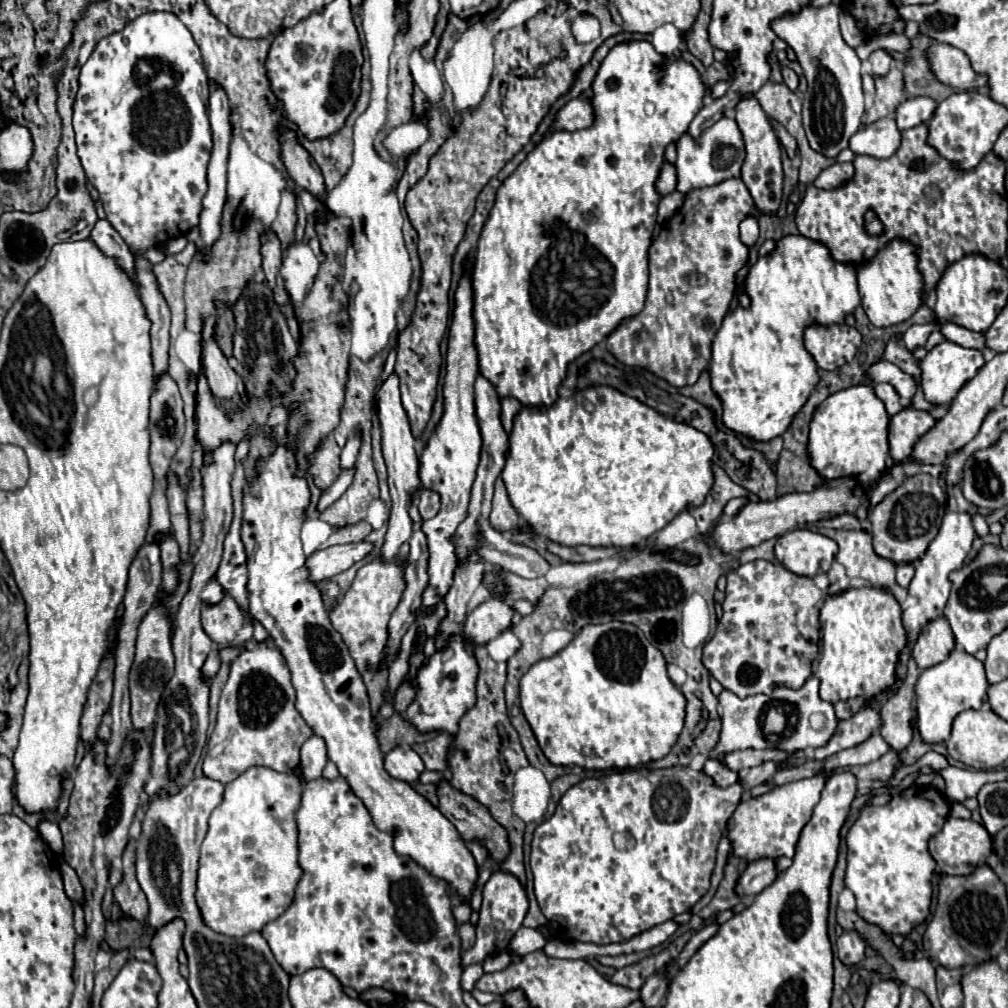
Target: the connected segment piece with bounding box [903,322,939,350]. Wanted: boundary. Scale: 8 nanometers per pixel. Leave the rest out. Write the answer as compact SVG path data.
M935 322L935 324L923 324L923 326L919 326L919 324L909 326L905 334L903 334L905 346L907 346L909 350L913 350L915 346L923 346L925 340L927 340L927 336L929 336L933 330L937 330L937 328L939 328L937 322Z

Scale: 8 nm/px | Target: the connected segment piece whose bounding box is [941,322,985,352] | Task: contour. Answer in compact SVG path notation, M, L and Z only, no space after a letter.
M951 322L941 324L941 332L945 334L947 340L951 340L951 342L955 342L959 346L981 350L981 352L985 350L985 334L981 334L981 332L967 330L967 328L957 326L957 324L951 324Z

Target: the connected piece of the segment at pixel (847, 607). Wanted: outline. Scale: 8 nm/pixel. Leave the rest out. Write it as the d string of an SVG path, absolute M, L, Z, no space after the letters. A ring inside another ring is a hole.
M851 588L843 594L827 596L821 612L821 654L813 676L821 682L821 698L839 702L847 698L871 698L895 682L895 660L905 646L907 632L901 624L901 606L897 600L877 588Z

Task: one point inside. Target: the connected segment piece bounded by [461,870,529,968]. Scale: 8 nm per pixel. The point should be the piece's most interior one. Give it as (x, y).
(505, 904)

